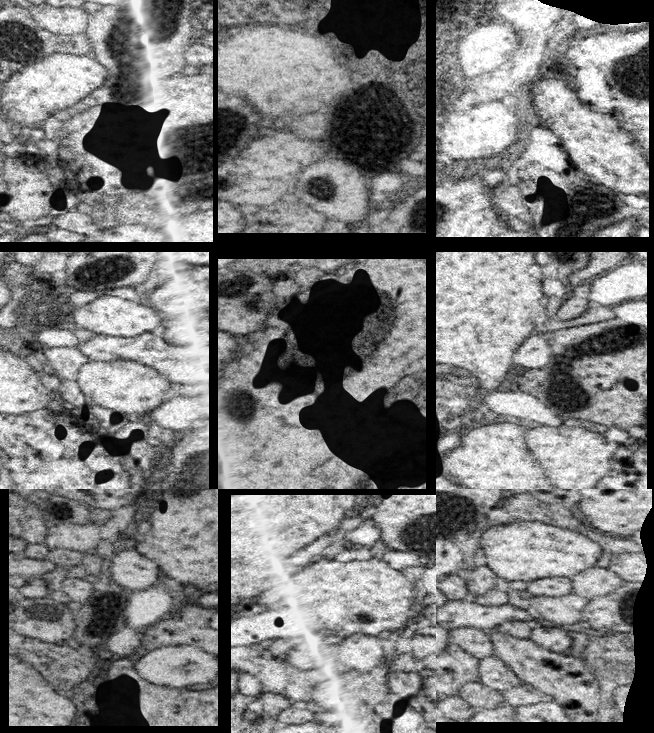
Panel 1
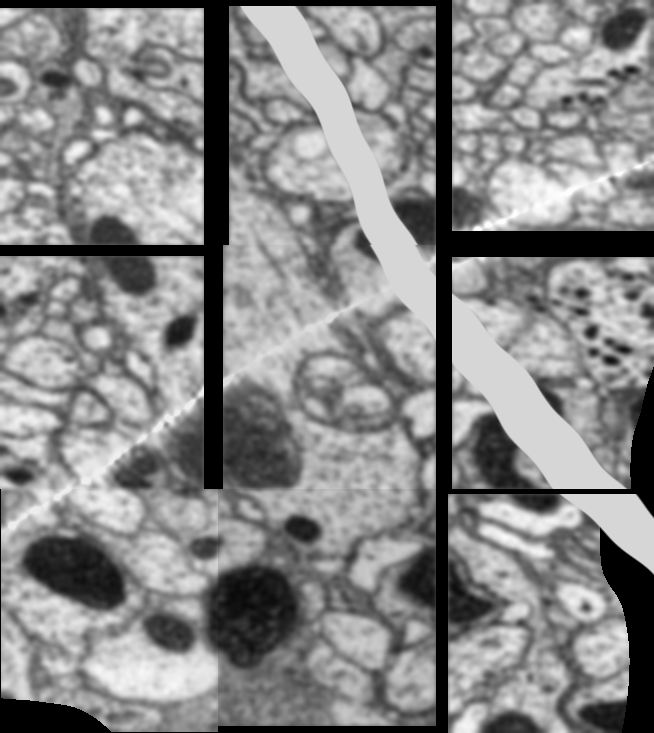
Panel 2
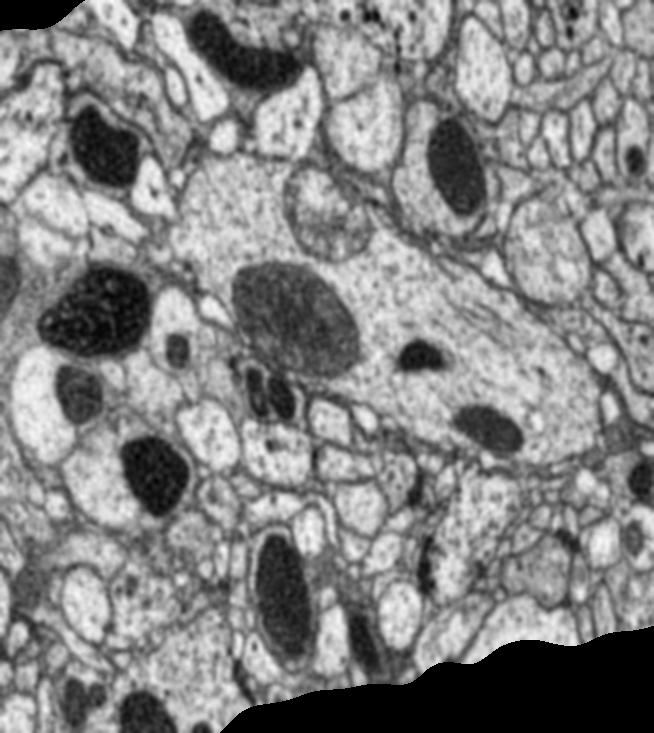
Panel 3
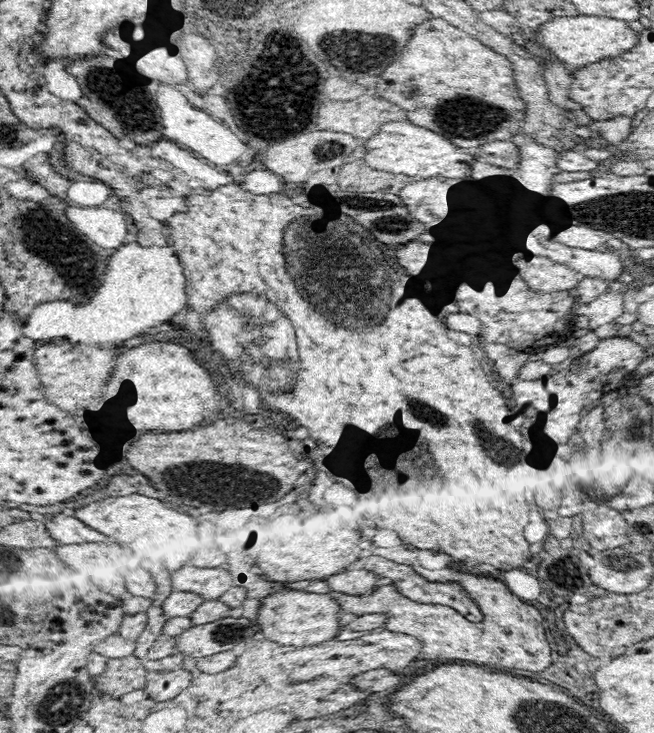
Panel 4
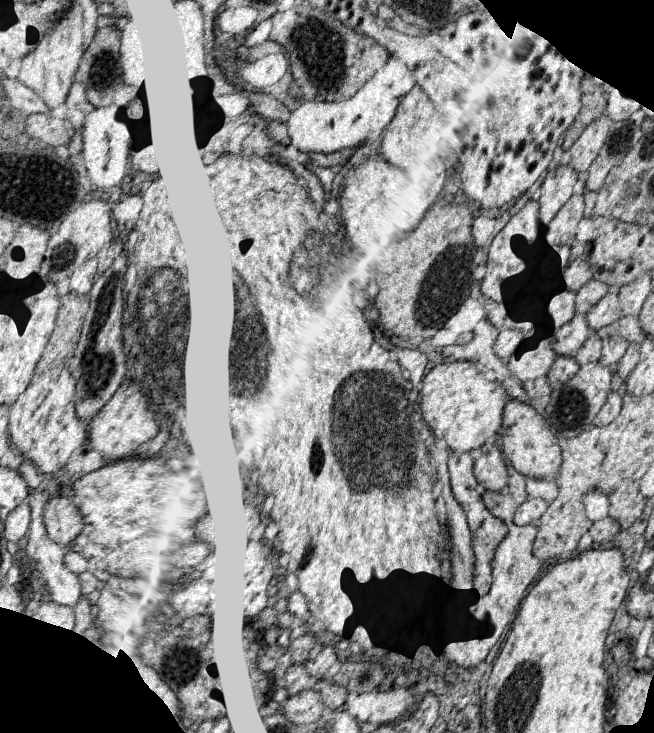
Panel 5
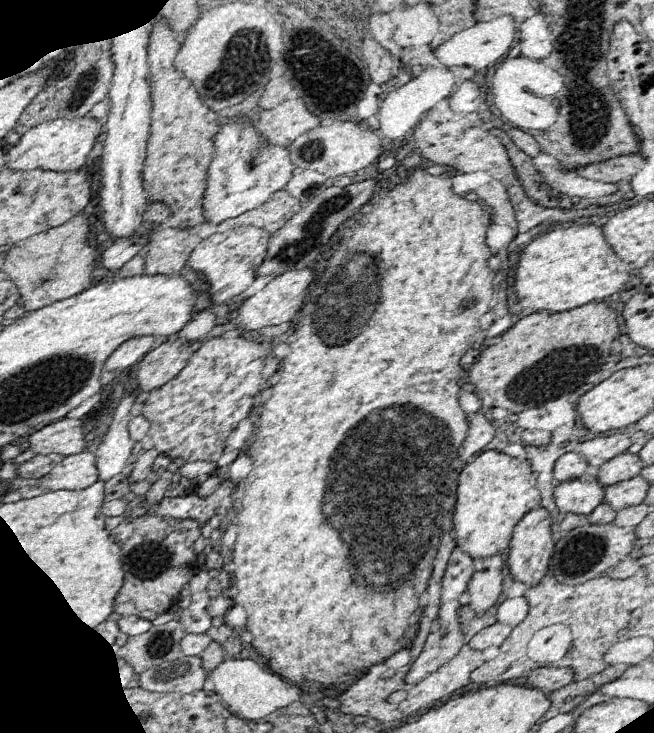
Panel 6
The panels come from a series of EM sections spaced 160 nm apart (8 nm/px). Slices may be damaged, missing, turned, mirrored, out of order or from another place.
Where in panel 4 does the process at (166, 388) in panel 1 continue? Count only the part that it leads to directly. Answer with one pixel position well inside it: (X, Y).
(545, 276)

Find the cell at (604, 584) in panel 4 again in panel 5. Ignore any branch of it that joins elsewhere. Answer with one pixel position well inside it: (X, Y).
(346, 732)

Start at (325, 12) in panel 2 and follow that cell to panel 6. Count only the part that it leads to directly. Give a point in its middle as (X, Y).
(533, 545)

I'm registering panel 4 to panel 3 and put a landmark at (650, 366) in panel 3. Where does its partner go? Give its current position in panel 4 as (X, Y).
(452, 592)

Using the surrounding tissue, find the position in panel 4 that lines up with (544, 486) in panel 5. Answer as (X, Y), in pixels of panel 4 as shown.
(331, 631)

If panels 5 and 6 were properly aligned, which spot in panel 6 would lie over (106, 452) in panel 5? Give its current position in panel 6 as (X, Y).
(245, 317)

